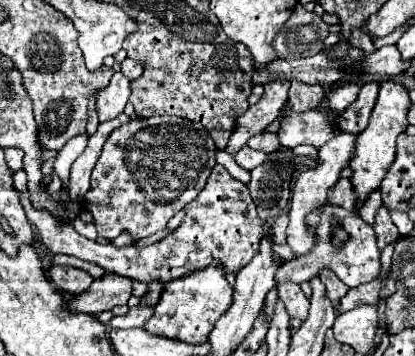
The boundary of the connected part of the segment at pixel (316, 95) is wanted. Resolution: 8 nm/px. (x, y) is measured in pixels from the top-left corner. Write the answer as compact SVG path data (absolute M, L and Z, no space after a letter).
M292 80L290 92L288 92L288 102L292 104L294 112L308 112L316 110L324 98L324 88L320 86L310 86L310 84L300 84L298 80Z

